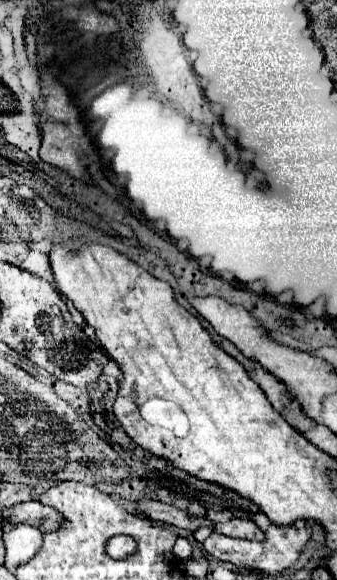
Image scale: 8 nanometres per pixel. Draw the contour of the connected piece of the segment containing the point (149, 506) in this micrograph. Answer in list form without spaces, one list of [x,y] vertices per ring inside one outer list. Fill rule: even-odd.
[[[139,501],[137,511],[151,517],[153,521],[167,523],[167,525],[173,525],[173,527],[179,527],[179,529],[197,531],[199,527],[215,527],[205,517],[191,517],[185,511],[179,511],[177,507],[171,507],[171,505],[159,503],[159,501]]]

